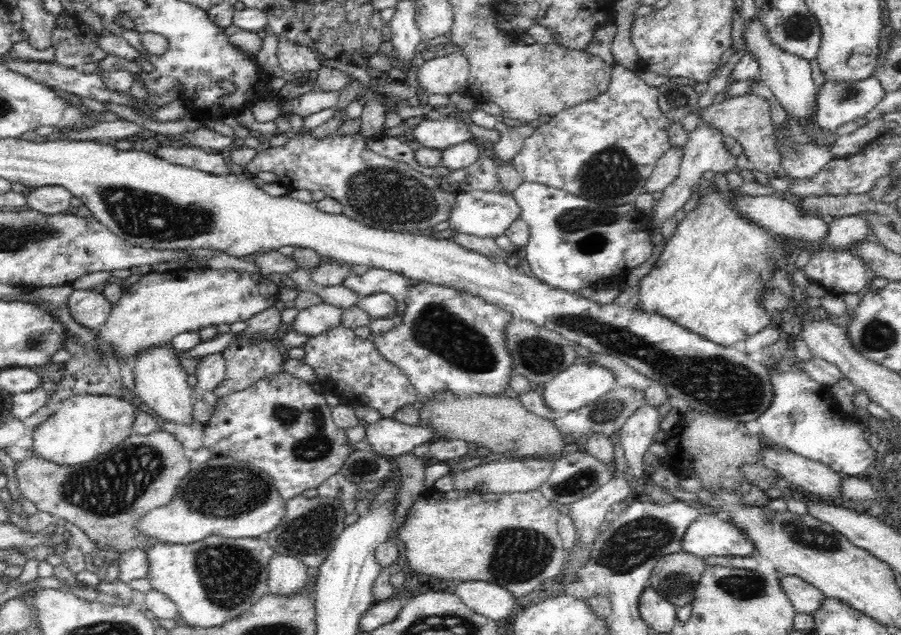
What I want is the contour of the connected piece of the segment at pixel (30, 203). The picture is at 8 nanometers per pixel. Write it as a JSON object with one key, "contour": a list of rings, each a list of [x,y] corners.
{"contour":[[[44,185],[29,190],[30,194],[26,194],[26,207],[48,215],[71,211],[72,193],[62,185]]]}

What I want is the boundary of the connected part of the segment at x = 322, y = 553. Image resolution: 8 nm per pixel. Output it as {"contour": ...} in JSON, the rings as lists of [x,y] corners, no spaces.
{"contour":[[[299,495],[286,501],[286,514],[282,522],[266,536],[266,540],[276,554],[298,557],[308,570],[316,570],[332,552],[336,540],[344,531],[345,514],[336,499],[320,496],[304,498]]]}

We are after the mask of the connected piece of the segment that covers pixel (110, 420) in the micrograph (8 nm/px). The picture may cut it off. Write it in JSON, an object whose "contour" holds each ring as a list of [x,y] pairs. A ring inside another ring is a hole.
{"contour":[[[76,393],[61,403],[62,407],[33,431],[33,452],[40,458],[63,466],[83,464],[117,447],[133,433],[132,424],[138,408],[130,400],[111,395]]]}

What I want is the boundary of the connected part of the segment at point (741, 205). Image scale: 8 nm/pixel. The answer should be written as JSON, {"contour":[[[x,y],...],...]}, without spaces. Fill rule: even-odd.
{"contour":[[[768,192],[764,196],[742,196],[736,202],[736,211],[740,212],[740,215],[748,217],[752,220],[752,223],[758,223],[762,227],[768,228],[768,231],[772,233],[780,233],[780,236],[792,237],[805,243],[817,242],[817,244],[820,244],[828,234],[829,224],[824,222],[822,216],[811,217],[808,214],[801,213],[793,200],[788,197],[782,198],[773,192]]]}

